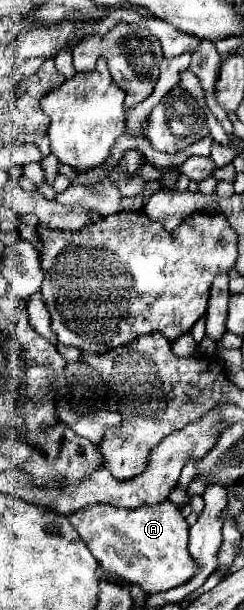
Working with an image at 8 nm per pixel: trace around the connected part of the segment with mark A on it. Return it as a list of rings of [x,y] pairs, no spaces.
[[[170,500],[140,506],[134,510],[118,510],[94,504],[68,516],[80,538],[86,540],[90,552],[100,562],[106,576],[114,576],[128,584],[140,586],[146,594],[156,594],[184,584],[196,570],[188,554],[188,524],[180,508]]]

